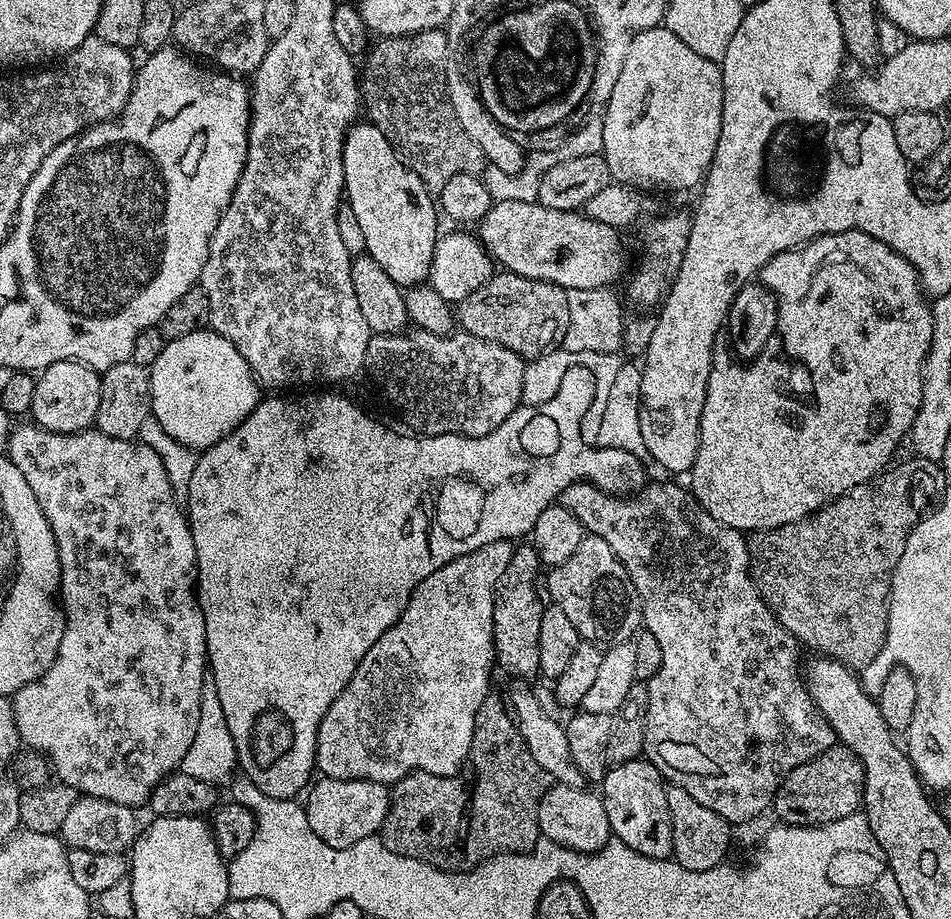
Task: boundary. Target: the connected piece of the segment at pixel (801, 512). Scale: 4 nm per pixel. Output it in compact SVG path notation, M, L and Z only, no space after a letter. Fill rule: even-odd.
M846 230L837 232L835 236L818 236L814 240L809 240L807 244L801 244L798 248L786 250L770 258L770 262L762 266L762 270L758 273L758 280L776 298L775 332L759 355L745 364L734 359L727 339L717 339L716 346L712 350L710 378L706 386L706 402L702 406L700 445L690 473L690 479L692 479L690 491L696 497L697 504L706 510L706 514L745 534L765 532L811 516L812 513L819 512L821 508L826 507L830 501L854 490L854 486L867 484L868 481L876 479L893 463L892 455L895 454L896 447L903 440L905 443L906 437L911 433L912 423L922 400L924 359L930 350L932 337L932 306L926 299L919 272L914 266L910 266L910 262L906 262L906 258L902 258L902 254L886 246L886 242L878 242L878 238L865 232ZM875 384L884 384L884 404L876 404Z

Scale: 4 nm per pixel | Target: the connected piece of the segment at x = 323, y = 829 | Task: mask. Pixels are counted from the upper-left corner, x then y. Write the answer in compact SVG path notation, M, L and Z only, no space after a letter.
M320 778L307 789L308 802L306 801L303 807L308 815L310 828L322 842L332 847L348 847L362 841L362 838L370 838L379 833L382 822L388 813L389 795L389 789L378 782Z

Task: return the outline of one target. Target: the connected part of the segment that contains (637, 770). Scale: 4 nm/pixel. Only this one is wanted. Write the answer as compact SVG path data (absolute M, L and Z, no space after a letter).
M647 758L611 765L604 774L598 792L606 806L606 818L610 822L615 839L630 846L630 850L638 850L638 854L646 854L646 858L667 860L672 856L674 830L670 826L670 806L666 806L666 781Z

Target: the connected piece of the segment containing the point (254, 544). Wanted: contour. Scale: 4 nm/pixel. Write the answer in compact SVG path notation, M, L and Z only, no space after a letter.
M581 364L570 366L570 370L566 370L566 375L562 377L562 386L558 390L558 394L554 398L550 398L548 404L524 404L521 407L515 408L510 414L510 418L506 418L506 422L502 422L502 426L498 426L498 430L494 430L485 436L455 436L454 434L442 434L441 436L407 434L408 436L403 436L402 433L395 432L394 429L387 428L384 424L379 424L370 413L363 412L354 401L347 400L346 397L339 396L336 392L316 391L320 390L305 391L308 392L305 396L272 394L269 395L272 396L269 400L268 397L261 399L259 406L233 432L226 434L226 438L222 438L214 446L203 449L197 455L194 474L190 478L190 482L192 483L190 493L190 505L192 504L192 512L190 508L190 523L198 565L196 573L196 596L200 599L202 618L206 626L206 642L208 643L206 664L210 669L210 678L216 684L218 702L222 702L222 714L226 714L226 726L230 730L230 738L234 738L234 750L236 751L236 763L239 771L243 775L248 776L250 781L254 782L264 795L284 800L296 800L299 797L299 792L301 791L301 795L313 783L314 769L316 768L318 726L322 722L326 710L330 710L330 706L334 706L334 698L338 698L338 694L342 694L342 690L346 690L350 678L354 678L354 670L358 670L362 658L366 658L366 650L370 650L370 646L374 646L374 642L378 642L378 638L382 638L382 634L386 634L386 630L390 630L390 626L394 626L394 622L398 622L398 618L402 614L402 610L406 610L406 606L410 602L414 590L423 580L430 578L430 574L434 574L434 570L438 570L442 566L446 566L446 562L454 562L454 558L462 558L462 554L470 554L490 542L498 542L499 540L516 542L521 538L527 537L531 533L534 522L538 522L538 514L542 514L542 510L546 510L552 504L557 503L562 490L566 490L568 484L587 482L596 485L603 492L609 492L612 496L621 498L628 498L633 494L639 493L640 489L645 487L646 484L646 479L644 480L646 466L638 458L634 458L634 454L626 454L626 450L614 450L613 448L602 448L584 443L584 439L582 438L582 418L586 418L586 410L590 410L590 402L594 402L596 383L594 382L594 374L590 374L590 370L586 370L586 366L582 366Z

